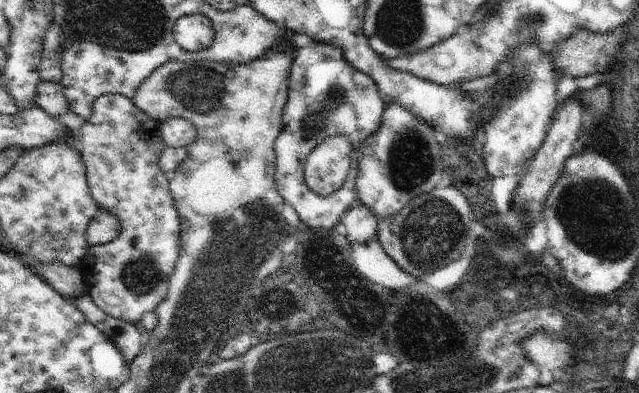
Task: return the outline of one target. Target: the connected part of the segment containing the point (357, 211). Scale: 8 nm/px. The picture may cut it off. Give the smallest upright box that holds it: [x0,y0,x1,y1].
[340,202,377,245]

